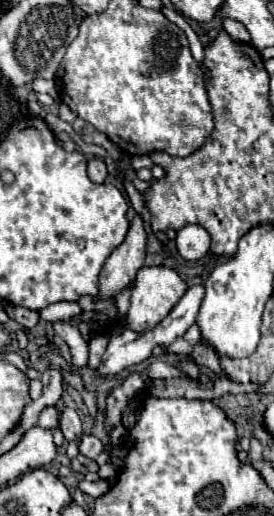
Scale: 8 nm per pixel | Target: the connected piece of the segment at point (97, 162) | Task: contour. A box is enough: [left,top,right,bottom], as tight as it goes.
[89,158,107,184]

